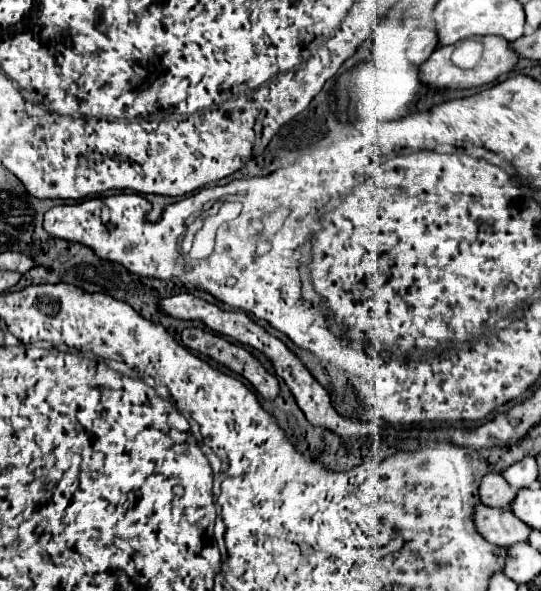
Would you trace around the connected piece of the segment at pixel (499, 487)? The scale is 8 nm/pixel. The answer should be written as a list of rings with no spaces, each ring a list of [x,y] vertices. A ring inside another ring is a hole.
[[[500,473],[484,475],[484,479],[480,483],[480,501],[484,505],[508,509],[514,495],[516,495],[516,491],[506,483],[506,479]]]

